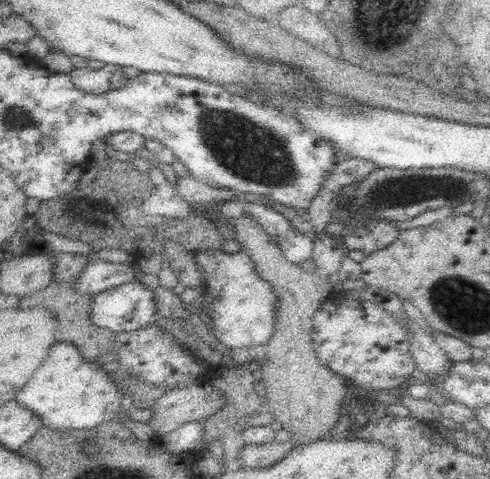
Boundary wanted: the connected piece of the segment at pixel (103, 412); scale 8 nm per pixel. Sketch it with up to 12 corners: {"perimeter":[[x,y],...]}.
{"perimeter":[[54,342],[16,402],[52,430],[118,414],[115,374]]}

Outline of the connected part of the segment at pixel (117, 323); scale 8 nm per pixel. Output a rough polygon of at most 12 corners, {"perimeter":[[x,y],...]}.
{"perimeter":[[140,280],[92,296],[89,320],[120,332],[158,318]]}

